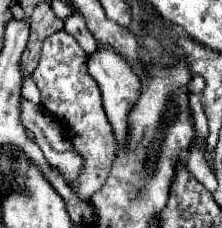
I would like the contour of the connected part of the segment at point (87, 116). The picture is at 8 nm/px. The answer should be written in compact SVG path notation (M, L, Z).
M65 30L51 35L43 43L41 61L33 73L33 81L43 97L43 107L65 123L67 133L71 135L71 143L75 143L75 149L85 159L85 169L79 181L73 185L73 191L81 199L89 199L107 179L111 163L117 155L117 143L101 105L99 87L87 73L87 55Z

